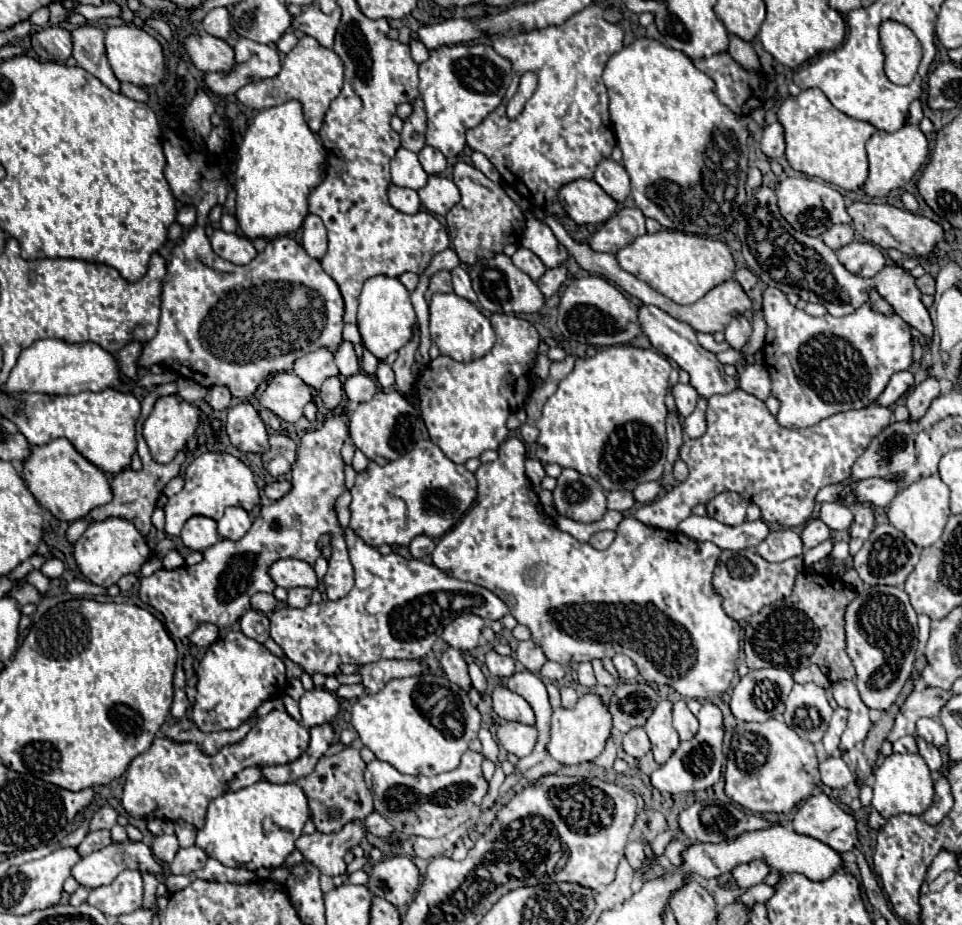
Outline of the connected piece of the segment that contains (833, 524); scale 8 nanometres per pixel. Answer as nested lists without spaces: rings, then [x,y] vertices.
[[[831,502],[831,504],[821,504],[819,518],[831,528],[831,530],[847,530],[853,520],[853,512],[843,506],[841,502]]]

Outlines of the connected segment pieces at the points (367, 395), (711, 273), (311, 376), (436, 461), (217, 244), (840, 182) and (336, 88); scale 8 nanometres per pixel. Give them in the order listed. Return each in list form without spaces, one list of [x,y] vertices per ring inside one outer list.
[[[355,374],[355,376],[347,378],[345,384],[343,384],[343,388],[345,388],[345,394],[347,394],[349,402],[353,402],[353,404],[371,400],[373,394],[377,392],[375,380],[369,378],[369,376],[365,376],[365,374]]]
[[[659,230],[655,234],[639,236],[627,244],[627,248],[617,252],[617,260],[623,270],[649,282],[657,292],[665,294],[677,304],[697,302],[717,284],[731,280],[735,272],[735,260],[725,242],[679,230]]]
[[[319,348],[303,358],[299,358],[295,362],[295,368],[293,372],[309,386],[313,388],[319,388],[323,384],[323,380],[331,378],[331,376],[339,376],[339,370],[335,366],[335,360],[333,360],[333,354],[325,348]]]
[[[421,440],[415,444],[415,448],[407,454],[401,456],[399,460],[387,462],[385,466],[379,466],[375,462],[369,462],[367,470],[357,474],[355,486],[351,488],[351,522],[349,526],[373,548],[381,544],[389,546],[409,546],[409,542],[415,536],[429,536],[429,538],[439,538],[445,532],[449,532],[459,518],[471,508],[475,502],[475,476],[461,464],[451,462],[437,444],[431,440]]]
[[[213,230],[209,240],[211,240],[215,254],[219,254],[223,260],[229,260],[233,264],[249,264],[257,256],[257,250],[253,248],[251,240],[239,234],[227,234],[223,230]]]
[[[819,88],[803,90],[799,96],[789,96],[779,104],[777,116],[785,128],[785,158],[793,170],[821,178],[845,190],[859,190],[865,184],[869,174],[865,142],[875,134],[875,126],[839,112]]]
[[[303,36],[299,44],[285,56],[281,64],[281,72],[275,78],[263,82],[251,82],[243,86],[235,96],[239,102],[255,110],[279,106],[285,100],[299,100],[303,104],[303,114],[309,128],[317,132],[331,100],[339,96],[341,86],[343,86],[343,62],[335,56],[335,52],[323,50],[323,46],[315,38]]]

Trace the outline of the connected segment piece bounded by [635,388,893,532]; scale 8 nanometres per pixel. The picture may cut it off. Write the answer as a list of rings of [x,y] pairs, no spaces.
[[[735,388],[725,396],[713,396],[709,398],[709,408],[707,408],[707,432],[697,440],[687,440],[687,462],[685,462],[689,466],[687,480],[679,482],[663,498],[639,508],[635,512],[635,518],[647,526],[673,532],[681,520],[691,516],[693,506],[707,504],[717,494],[729,490],[729,492],[739,492],[749,502],[755,502],[761,508],[761,516],[765,522],[777,522],[783,526],[801,526],[811,518],[817,490],[827,484],[841,484],[843,480],[847,480],[847,476],[851,476],[851,464],[855,464],[855,460],[863,454],[863,448],[867,448],[867,444],[871,444],[871,440],[879,436],[883,428],[887,428],[891,416],[893,416],[891,408],[867,406],[861,410],[839,412],[809,428],[787,430],[777,424],[775,416],[769,414],[767,406],[759,398],[743,392],[741,388]]]

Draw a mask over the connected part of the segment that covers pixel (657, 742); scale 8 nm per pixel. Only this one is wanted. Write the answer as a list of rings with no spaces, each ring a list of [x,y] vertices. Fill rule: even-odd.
[[[661,700],[655,706],[653,714],[649,716],[647,724],[643,726],[651,740],[653,756],[659,764],[669,760],[669,756],[679,748],[679,736],[671,724],[671,708],[673,708],[671,700]]]

